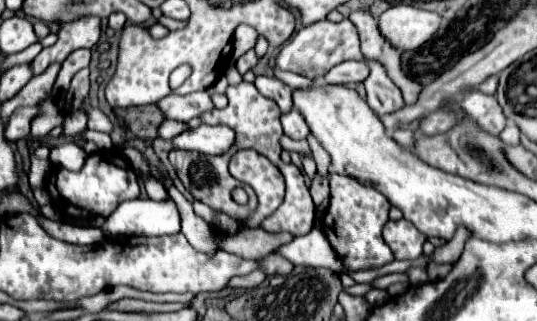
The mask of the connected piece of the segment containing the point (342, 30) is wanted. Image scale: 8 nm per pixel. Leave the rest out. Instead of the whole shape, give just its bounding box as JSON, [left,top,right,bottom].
[276,19,364,79]

